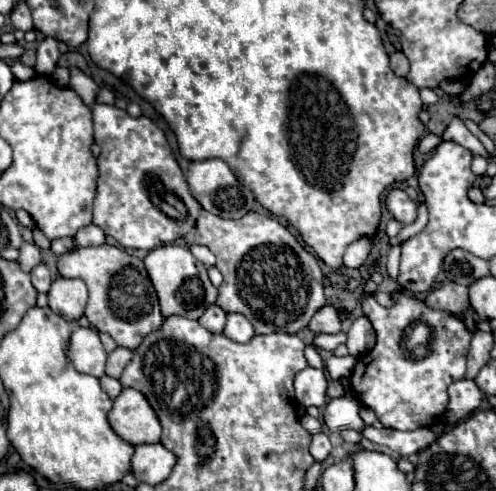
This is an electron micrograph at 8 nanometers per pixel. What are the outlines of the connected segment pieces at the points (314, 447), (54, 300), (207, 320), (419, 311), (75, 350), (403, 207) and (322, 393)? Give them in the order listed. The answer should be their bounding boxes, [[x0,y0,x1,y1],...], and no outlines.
[[310,433,332,461],[48,277,88,321],[198,303,226,333],[350,291,474,431],[68,327,106,377],[386,189,416,225],[294,367,326,407]]

